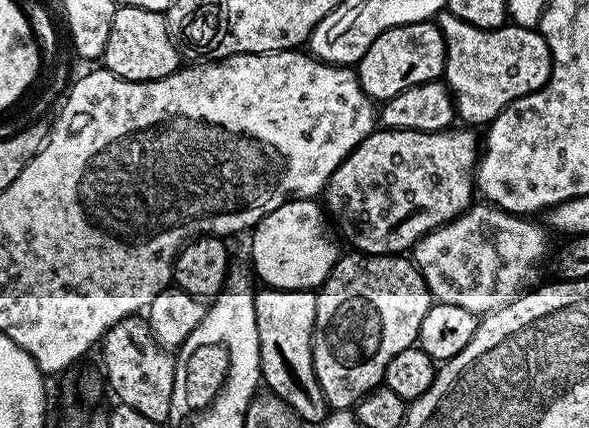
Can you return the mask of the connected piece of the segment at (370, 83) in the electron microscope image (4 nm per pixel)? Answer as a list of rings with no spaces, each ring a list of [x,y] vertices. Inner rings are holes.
[[[433,20],[397,25],[381,33],[356,66],[360,87],[375,103],[391,101],[408,87],[439,80],[446,67],[446,44]]]

